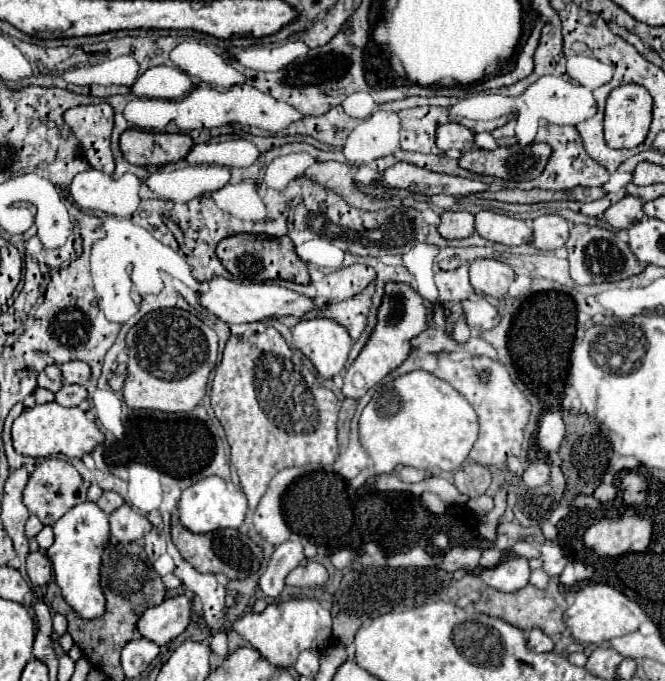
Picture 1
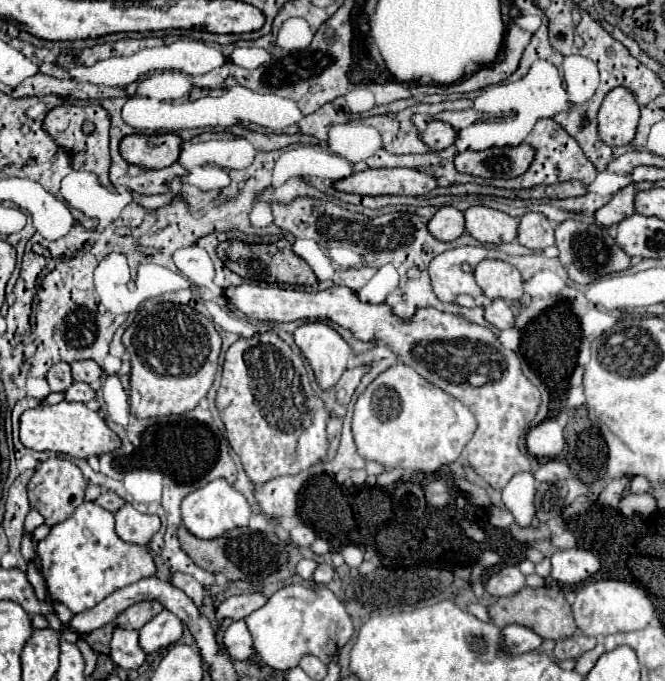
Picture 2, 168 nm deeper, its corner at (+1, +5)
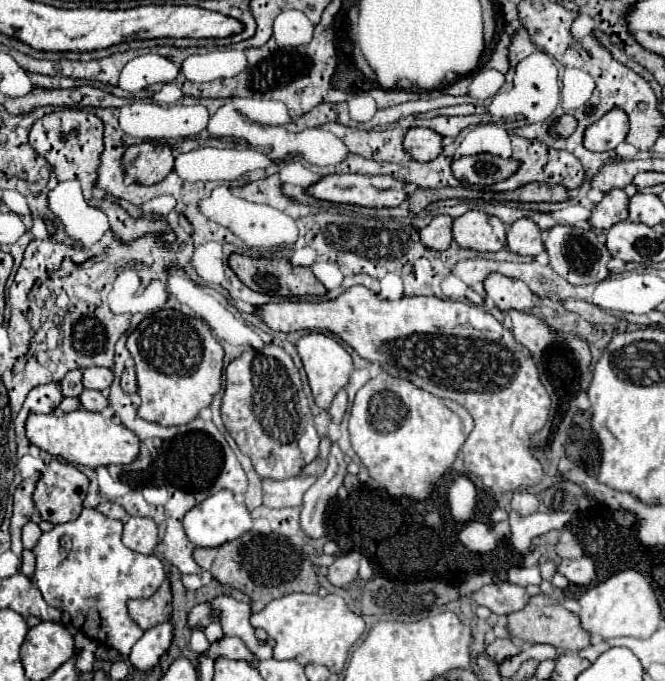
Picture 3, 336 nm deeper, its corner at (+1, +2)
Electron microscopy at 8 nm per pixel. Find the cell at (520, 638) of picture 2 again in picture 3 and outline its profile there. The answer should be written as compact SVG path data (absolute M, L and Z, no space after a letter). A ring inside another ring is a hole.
M495 640L485 648L485 654L491 656L495 662L503 662L505 658L511 658L521 652L521 644L517 640Z

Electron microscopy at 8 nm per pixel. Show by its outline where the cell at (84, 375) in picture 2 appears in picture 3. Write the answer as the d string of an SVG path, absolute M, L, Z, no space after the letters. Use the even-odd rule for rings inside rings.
M87 368L83 370L83 386L91 390L105 390L113 382L113 372L109 368Z

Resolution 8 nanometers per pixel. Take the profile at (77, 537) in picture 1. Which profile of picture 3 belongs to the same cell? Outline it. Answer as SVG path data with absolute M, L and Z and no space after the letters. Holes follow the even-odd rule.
M83 508L77 520L57 524L41 536L33 548L37 568L31 582L41 590L49 606L71 614L79 632L127 656L143 636L143 630L127 612L127 600L153 596L165 578L165 570L157 556L143 556L129 550L121 542L121 532L123 524L119 520L99 514L95 508Z

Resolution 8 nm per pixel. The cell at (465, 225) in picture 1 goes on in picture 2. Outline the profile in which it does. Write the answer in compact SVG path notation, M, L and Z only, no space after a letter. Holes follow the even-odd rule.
M441 207L429 221L427 229L439 241L455 241L465 233L465 217L455 207Z

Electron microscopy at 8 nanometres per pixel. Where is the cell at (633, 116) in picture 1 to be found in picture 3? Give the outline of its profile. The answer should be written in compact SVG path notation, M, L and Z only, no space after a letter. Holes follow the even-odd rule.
M611 110L595 124L587 126L583 136L583 146L591 152L615 150L615 146L625 140L627 130L629 130L627 114L623 114L623 110Z

